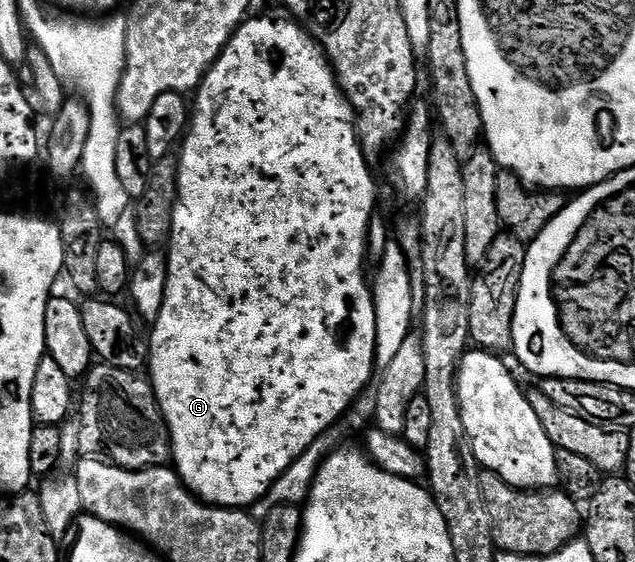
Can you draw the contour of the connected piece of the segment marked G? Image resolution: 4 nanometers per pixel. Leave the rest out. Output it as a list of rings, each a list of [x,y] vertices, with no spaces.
[[[250,16],[250,17],[247,17],[247,19],[246,19],[246,21],[245,21],[245,22],[243,22],[243,23],[242,23],[242,25],[241,25],[241,26],[239,26],[239,27],[238,27],[238,29],[237,29],[237,30],[235,30],[235,32],[234,32],[234,35],[233,35],[233,36],[231,36],[231,38],[230,38],[230,39],[229,39],[229,40],[228,40],[228,44],[227,44],[227,45],[226,45],[226,47],[225,47],[225,48],[224,48],[224,49],[222,49],[222,54],[221,54],[221,56],[219,56],[219,57],[218,57],[218,58],[217,58],[217,59],[216,59],[216,60],[215,60],[215,62],[214,62],[214,63],[212,63],[212,65],[210,65],[210,70],[209,70],[209,71],[208,71],[208,73],[207,73],[207,74],[205,74],[205,76],[204,76],[204,77],[203,77],[203,78],[202,78],[202,84],[201,84],[201,86],[199,86],[199,87],[198,87],[198,89],[197,89],[197,91],[196,91],[196,93],[195,93],[195,94],[194,94],[194,95],[193,95],[193,98],[192,98],[192,113],[191,113],[191,116],[190,116],[190,120],[189,120],[189,123],[188,123],[188,129],[187,129],[187,131],[186,131],[186,133],[185,133],[185,135],[184,135],[184,137],[183,137],[183,139],[182,139],[182,141],[181,141],[181,143],[180,143],[180,151],[181,151],[181,150],[182,150],[182,154],[181,154],[181,153],[179,153],[179,154],[178,154],[178,155],[177,155],[177,160],[178,160],[178,199],[177,199],[177,200],[176,200],[176,204],[175,204],[175,205],[174,205],[174,215],[173,215],[173,216],[172,216],[172,228],[171,228],[171,229],[170,229],[170,236],[169,236],[169,239],[168,239],[168,247],[169,247],[169,246],[170,246],[170,250],[169,250],[169,249],[168,249],[168,253],[167,253],[167,254],[166,254],[166,271],[167,271],[167,272],[168,272],[168,284],[167,284],[167,285],[166,285],[166,291],[165,291],[165,292],[164,292],[164,304],[163,304],[163,305],[162,305],[162,307],[161,307],[161,308],[160,308],[160,312],[159,312],[159,313],[158,313],[158,319],[156,319],[156,321],[154,321],[154,323],[153,323],[153,324],[152,324],[152,329],[151,329],[151,330],[154,330],[154,331],[152,331],[152,332],[151,332],[151,334],[148,334],[148,341],[149,341],[149,344],[150,344],[150,360],[149,360],[149,363],[148,363],[148,381],[149,381],[149,383],[150,383],[150,385],[151,385],[151,386],[153,386],[153,388],[154,388],[154,395],[155,395],[155,396],[156,396],[156,400],[157,400],[157,401],[158,401],[158,403],[159,403],[159,404],[160,404],[160,408],[161,408],[161,409],[162,409],[162,415],[163,415],[163,416],[164,416],[164,420],[165,420],[165,421],[166,421],[166,423],[167,423],[167,424],[168,424],[168,428],[169,428],[169,429],[170,429],[170,449],[171,449],[171,451],[172,451],[172,466],[173,466],[173,469],[174,469],[174,470],[175,470],[175,471],[176,471],[176,473],[177,473],[177,475],[178,475],[178,477],[179,477],[179,478],[181,478],[181,480],[182,480],[182,483],[184,483],[184,484],[185,484],[185,485],[186,485],[186,489],[187,489],[187,490],[189,490],[189,491],[190,491],[190,493],[191,493],[191,494],[193,494],[193,495],[194,495],[194,497],[195,497],[195,498],[201,498],[201,499],[202,499],[202,501],[203,501],[203,502],[205,502],[205,503],[206,503],[206,505],[208,505],[208,506],[224,506],[224,507],[227,507],[227,508],[249,508],[249,507],[251,507],[251,506],[252,506],[252,505],[253,505],[253,504],[254,504],[254,503],[256,503],[256,502],[258,502],[258,501],[259,501],[259,500],[260,500],[260,499],[261,499],[261,498],[263,498],[263,497],[265,497],[265,495],[266,495],[266,493],[267,493],[267,492],[268,492],[268,491],[269,491],[269,490],[270,490],[270,489],[271,489],[271,488],[272,488],[272,487],[273,487],[273,484],[274,484],[274,482],[275,482],[275,481],[277,481],[277,479],[278,479],[278,478],[279,478],[279,477],[281,477],[281,475],[282,475],[282,474],[283,474],[283,473],[285,473],[285,471],[286,471],[286,470],[287,470],[287,469],[288,469],[288,468],[289,468],[289,466],[290,466],[290,465],[291,465],[291,464],[293,464],[293,462],[294,462],[294,461],[296,461],[296,460],[297,460],[297,458],[298,458],[298,457],[299,457],[299,456],[300,456],[300,455],[301,455],[301,454],[302,454],[302,453],[303,453],[303,452],[305,452],[305,450],[306,450],[306,449],[307,449],[307,448],[309,448],[309,446],[310,446],[310,445],[312,445],[312,444],[313,444],[313,442],[314,442],[314,441],[316,441],[316,440],[317,440],[317,439],[318,439],[318,438],[319,438],[319,437],[320,437],[320,436],[321,436],[321,434],[322,434],[322,433],[323,433],[323,432],[324,432],[324,431],[325,431],[325,430],[326,430],[326,429],[328,429],[328,428],[329,428],[329,427],[330,427],[330,426],[331,426],[331,425],[333,425],[333,424],[334,424],[334,423],[336,423],[336,422],[338,422],[338,421],[339,421],[339,419],[341,419],[341,417],[342,417],[342,415],[343,415],[343,414],[344,414],[344,413],[345,413],[345,411],[346,411],[346,410],[347,410],[347,409],[349,409],[349,407],[350,407],[350,406],[351,406],[351,405],[352,405],[352,404],[353,404],[353,402],[354,402],[354,401],[355,401],[355,400],[356,400],[356,398],[357,398],[357,396],[358,396],[358,394],[359,394],[359,393],[361,393],[361,391],[362,391],[362,390],[363,390],[363,389],[365,389],[365,388],[366,388],[366,387],[367,387],[367,386],[369,386],[369,384],[371,384],[371,382],[372,382],[372,379],[373,379],[373,378],[374,378],[374,377],[375,377],[375,374],[376,374],[376,367],[375,367],[375,365],[374,365],[374,353],[375,353],[375,352],[376,352],[376,308],[375,308],[375,307],[374,307],[374,296],[373,296],[373,293],[372,293],[372,286],[371,286],[371,283],[370,283],[370,282],[369,282],[369,281],[368,281],[368,276],[367,276],[367,280],[366,280],[366,262],[367,262],[367,263],[368,263],[368,239],[369,239],[369,237],[370,237],[370,219],[371,219],[371,218],[373,218],[373,217],[375,217],[375,214],[376,214],[376,210],[374,210],[374,201],[376,201],[376,200],[377,200],[377,198],[378,198],[378,190],[377,190],[377,188],[376,188],[376,187],[374,187],[374,178],[373,178],[373,176],[372,176],[372,175],[370,175],[370,166],[371,166],[371,163],[370,163],[370,162],[369,162],[369,161],[368,161],[368,159],[367,159],[367,157],[366,157],[366,155],[365,155],[365,154],[363,154],[363,152],[362,152],[362,144],[361,144],[361,142],[359,142],[359,140],[358,140],[358,132],[357,132],[357,129],[356,129],[356,126],[355,126],[355,123],[354,123],[354,121],[355,121],[355,118],[356,118],[356,115],[355,115],[355,112],[354,112],[354,110],[353,110],[353,108],[352,108],[352,107],[351,107],[351,106],[350,106],[350,101],[348,101],[348,99],[346,99],[346,95],[345,95],[345,94],[343,94],[343,93],[342,93],[342,89],[341,89],[341,88],[340,88],[340,87],[339,87],[339,86],[338,86],[338,79],[337,79],[337,78],[335,78],[335,77],[334,77],[334,70],[333,70],[333,69],[332,69],[332,67],[330,67],[330,61],[328,61],[328,60],[327,60],[327,58],[326,58],[326,54],[325,54],[325,52],[324,52],[324,51],[323,51],[323,50],[322,50],[322,47],[321,47],[321,46],[319,46],[319,44],[318,44],[318,41],[316,41],[316,40],[315,40],[315,39],[314,39],[314,37],[312,37],[312,36],[311,36],[311,34],[310,34],[310,32],[309,32],[309,30],[307,30],[307,29],[306,29],[306,27],[305,27],[305,26],[303,26],[303,25],[301,25],[301,24],[299,24],[299,23],[298,23],[298,22],[297,22],[297,21],[294,21],[294,20],[291,20],[291,19],[290,19],[290,18],[289,18],[289,17],[286,17],[286,18],[287,18],[287,19],[286,19],[286,18],[254,18],[254,17],[255,17],[255,16]]]

